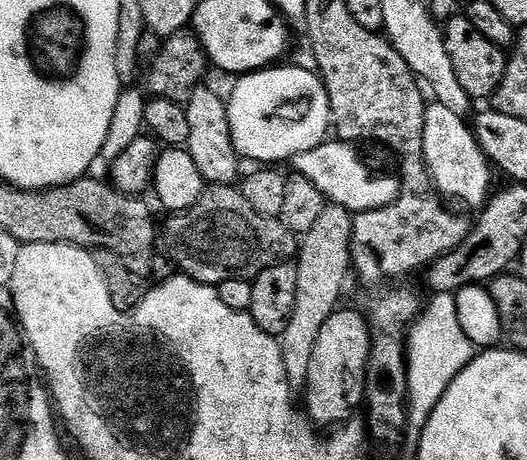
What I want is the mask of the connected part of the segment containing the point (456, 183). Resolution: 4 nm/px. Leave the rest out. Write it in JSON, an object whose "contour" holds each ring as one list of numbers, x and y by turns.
{"contour":[[438,103,426,106,423,114,423,161,436,190,444,198,452,197,474,211,482,210,488,204,492,192,492,166,477,143,472,126,464,118,453,115,449,107]]}

